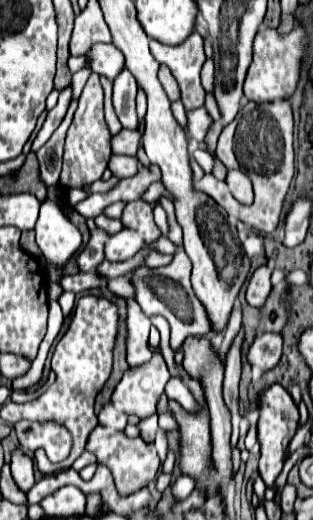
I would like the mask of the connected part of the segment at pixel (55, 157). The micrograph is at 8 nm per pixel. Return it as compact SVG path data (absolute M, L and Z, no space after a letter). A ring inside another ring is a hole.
M72 100L62 124L56 128L52 138L36 152L38 162L40 162L40 176L46 184L58 184L58 176L60 176L60 168L62 168L62 154L64 154L64 138L66 138L68 126L72 122L74 110L76 110L76 100Z

